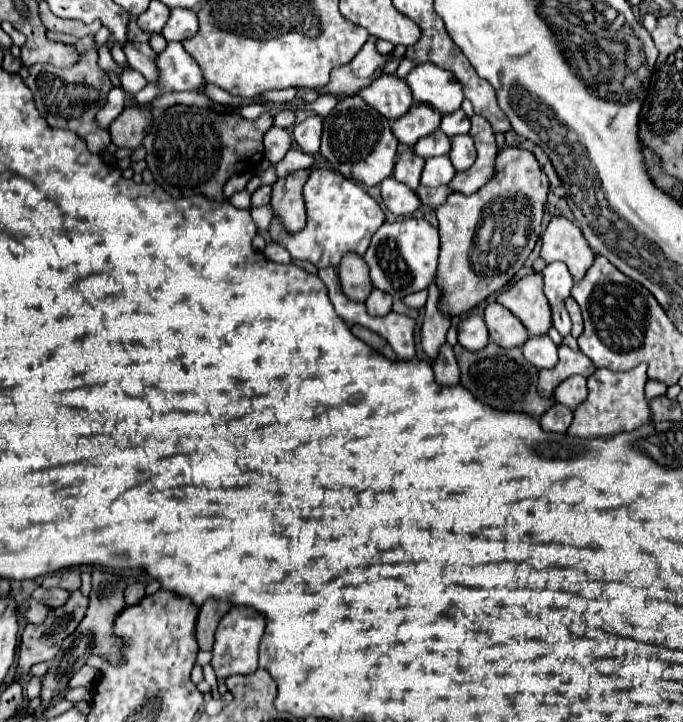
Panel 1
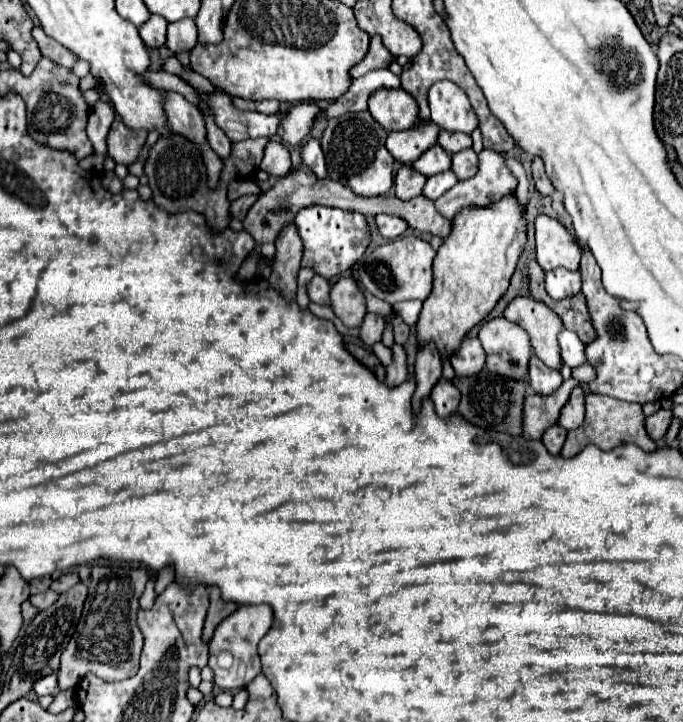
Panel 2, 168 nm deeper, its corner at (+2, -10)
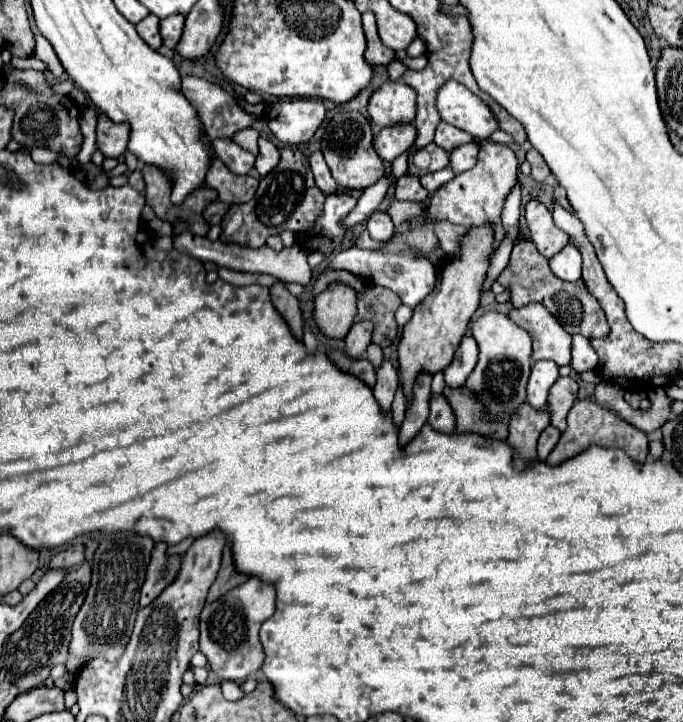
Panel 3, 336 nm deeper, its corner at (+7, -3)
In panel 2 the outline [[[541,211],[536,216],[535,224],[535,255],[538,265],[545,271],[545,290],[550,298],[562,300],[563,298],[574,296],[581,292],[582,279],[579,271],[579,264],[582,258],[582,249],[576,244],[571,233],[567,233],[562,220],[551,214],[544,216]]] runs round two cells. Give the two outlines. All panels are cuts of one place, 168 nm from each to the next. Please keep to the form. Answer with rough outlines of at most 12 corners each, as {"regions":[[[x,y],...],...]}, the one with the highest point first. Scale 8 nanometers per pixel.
{"regions":[[[536,216],[535,255],[545,272],[579,270],[582,249],[562,220]],[[579,270],[545,272],[545,290],[562,300],[581,292]]]}

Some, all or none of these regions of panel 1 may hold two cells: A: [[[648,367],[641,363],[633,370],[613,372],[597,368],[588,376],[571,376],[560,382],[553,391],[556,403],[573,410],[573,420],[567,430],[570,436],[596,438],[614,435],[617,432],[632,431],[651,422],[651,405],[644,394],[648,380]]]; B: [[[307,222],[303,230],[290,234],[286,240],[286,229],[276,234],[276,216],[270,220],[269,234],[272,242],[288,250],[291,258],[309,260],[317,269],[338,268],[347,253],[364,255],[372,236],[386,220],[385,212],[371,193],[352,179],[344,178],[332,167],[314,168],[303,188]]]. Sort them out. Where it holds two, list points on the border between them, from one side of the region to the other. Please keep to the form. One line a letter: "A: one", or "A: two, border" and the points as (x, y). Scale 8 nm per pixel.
A: two, border (587, 377), (587, 394), (573, 410)
B: one

